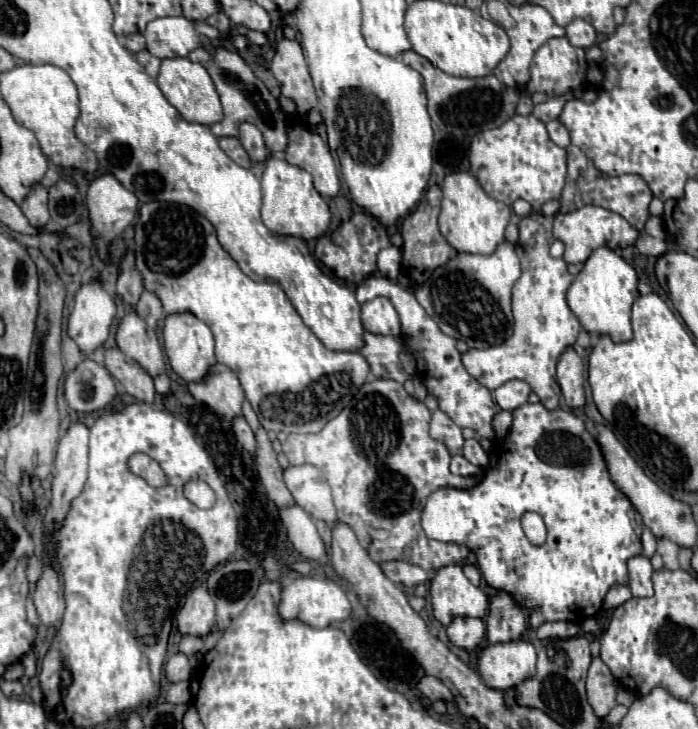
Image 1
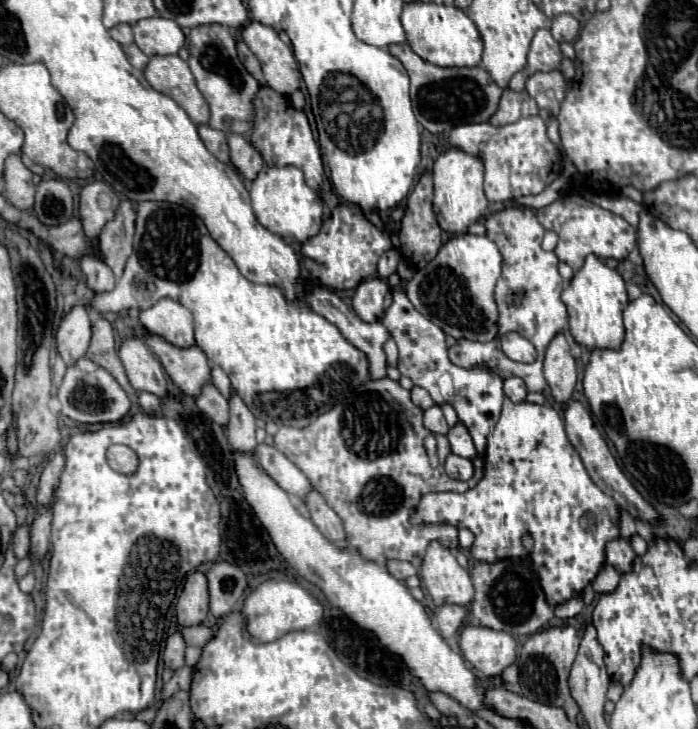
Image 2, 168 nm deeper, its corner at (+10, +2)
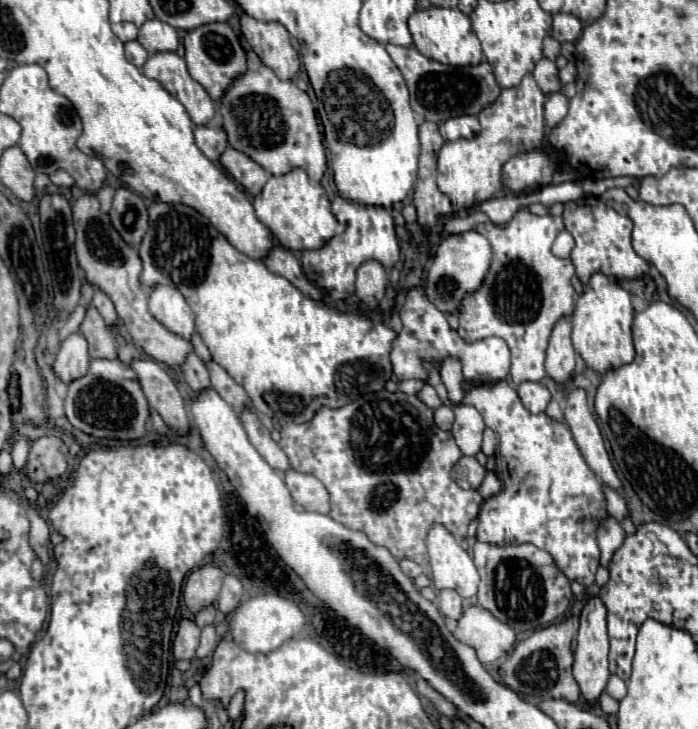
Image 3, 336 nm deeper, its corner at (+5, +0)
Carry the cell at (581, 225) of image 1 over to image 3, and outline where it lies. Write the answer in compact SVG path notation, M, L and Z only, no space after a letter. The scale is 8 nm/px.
M583 197L579 201L565 203L563 223L565 223L565 229L575 239L575 247L571 251L571 261L577 269L577 277L581 279L583 285L589 281L591 273L595 273L595 271L601 271L615 279L635 279L647 271L649 263L643 257L639 257L631 245L631 231L633 231L631 219L627 215L621 215L615 209L607 207L597 197Z

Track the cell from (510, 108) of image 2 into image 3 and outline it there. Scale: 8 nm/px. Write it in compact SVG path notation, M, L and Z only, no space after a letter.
M525 75L523 81L513 89L503 89L499 99L483 111L479 123L483 131L469 139L459 139L455 143L445 143L439 151L439 175L437 187L445 193L455 209L467 205L483 203L501 193L501 165L533 147L539 147L543 141L543 103L545 95L535 83L533 75Z

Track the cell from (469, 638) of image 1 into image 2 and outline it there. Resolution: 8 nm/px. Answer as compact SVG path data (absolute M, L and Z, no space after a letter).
M440 605L438 613L436 613L436 621L438 621L438 629L442 633L442 637L450 637L452 633L456 633L462 625L466 617L464 607L460 605Z

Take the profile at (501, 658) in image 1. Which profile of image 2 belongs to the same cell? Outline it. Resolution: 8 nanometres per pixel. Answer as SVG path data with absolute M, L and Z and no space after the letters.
M464 625L460 633L462 655L484 675L500 675L516 659L516 641L510 633L486 629L482 625Z

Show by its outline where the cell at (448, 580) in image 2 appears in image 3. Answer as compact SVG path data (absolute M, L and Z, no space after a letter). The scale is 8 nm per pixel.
M431 527L427 549L435 589L455 589L463 599L475 597L479 575L473 557L459 547L457 539L445 527Z

